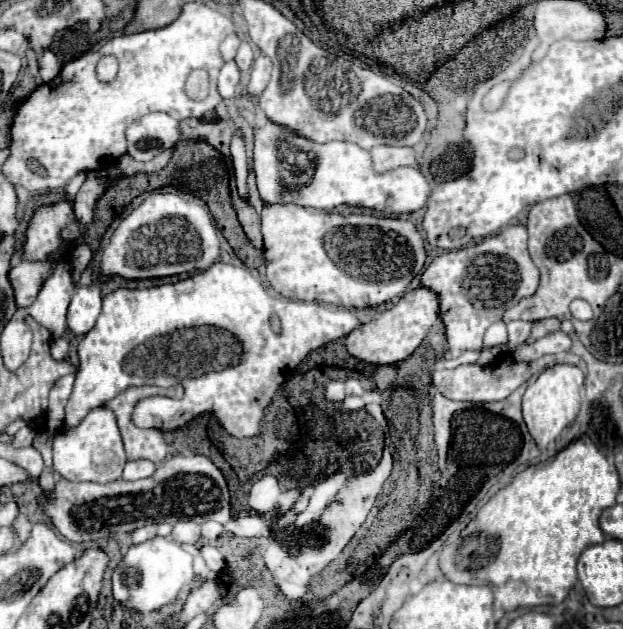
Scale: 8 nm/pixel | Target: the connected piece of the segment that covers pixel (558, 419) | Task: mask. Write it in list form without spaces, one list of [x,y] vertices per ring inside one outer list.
[[[556,364],[548,370],[544,370],[524,392],[522,398],[522,414],[524,422],[528,426],[528,432],[536,440],[538,448],[544,450],[550,442],[554,442],[560,432],[570,426],[578,412],[580,412],[580,386],[582,386],[584,374],[578,366],[570,364]]]

